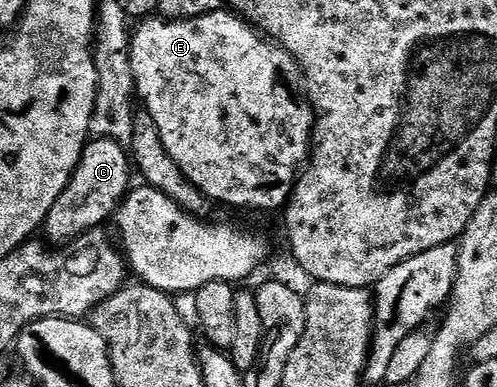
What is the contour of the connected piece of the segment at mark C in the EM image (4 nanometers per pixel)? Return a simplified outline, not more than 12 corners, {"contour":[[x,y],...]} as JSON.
{"contour":[[91,139],[46,215],[61,246],[101,229],[131,191],[132,160]]}

